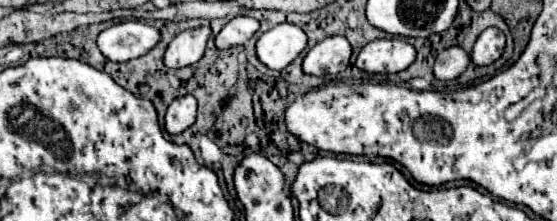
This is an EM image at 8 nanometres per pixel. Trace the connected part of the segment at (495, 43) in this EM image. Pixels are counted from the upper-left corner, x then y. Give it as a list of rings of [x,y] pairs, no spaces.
[[[486,28],[474,48],[472,48],[472,62],[476,66],[488,66],[492,64],[494,60],[500,58],[500,54],[504,52],[504,44],[506,44],[506,38],[504,38],[504,32],[498,30],[498,28]]]

